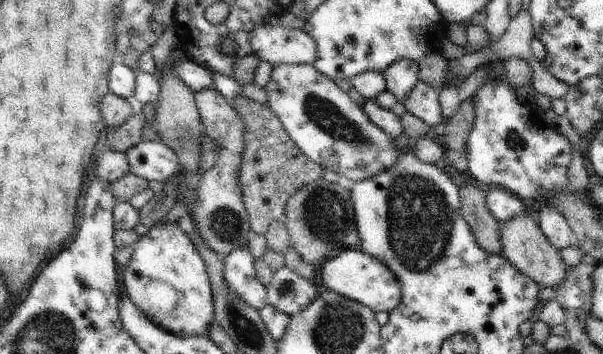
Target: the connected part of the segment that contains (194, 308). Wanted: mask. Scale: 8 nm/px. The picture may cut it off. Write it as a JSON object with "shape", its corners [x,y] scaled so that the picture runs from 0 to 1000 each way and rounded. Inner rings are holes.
{"shape":[[[260,627],[240,664],[234,667],[219,695],[221,723],[209,757],[201,794],[204,825],[209,828],[227,870],[264,927],[287,938],[294,949],[345,949],[347,927],[357,901],[357,870],[350,797],[343,777],[343,751],[333,732],[313,661],[303,653],[294,627],[274,633]]]}

